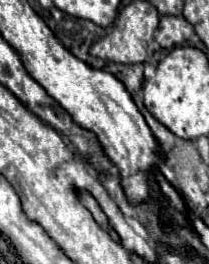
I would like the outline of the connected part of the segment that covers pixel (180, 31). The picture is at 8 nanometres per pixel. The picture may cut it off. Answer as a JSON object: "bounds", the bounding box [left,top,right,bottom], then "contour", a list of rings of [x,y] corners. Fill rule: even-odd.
{"bounds":[155,16,193,48],"contour":[[[161,16],[155,40],[161,48],[175,48],[193,36],[193,26],[183,16]]]}

